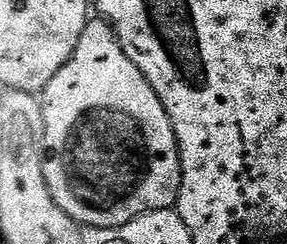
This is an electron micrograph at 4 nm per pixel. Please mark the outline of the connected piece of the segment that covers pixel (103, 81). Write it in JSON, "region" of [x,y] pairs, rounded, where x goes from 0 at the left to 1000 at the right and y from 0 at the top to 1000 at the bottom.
{"region":[[[328,66],[303,86],[237,262],[181,311],[139,414],[153,459],[153,738],[181,820],[275,930],[418,934],[516,869],[617,848],[634,676],[592,480],[530,344],[418,197],[366,74]]]}

